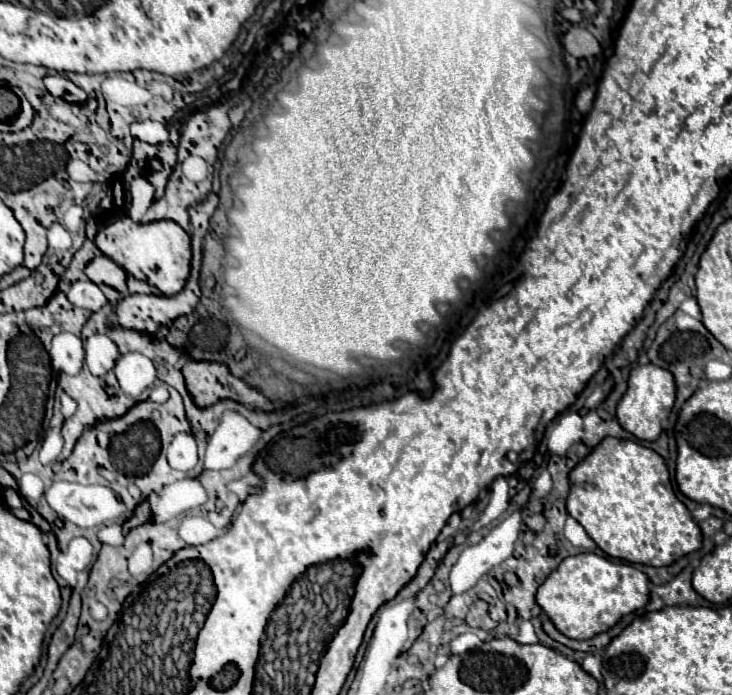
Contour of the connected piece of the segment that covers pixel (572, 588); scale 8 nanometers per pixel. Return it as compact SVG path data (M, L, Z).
M576 554L576 556L564 558L558 564L558 568L544 580L544 584L536 592L536 604L552 620L556 630L560 630L564 636L574 638L574 640L588 640L612 628L622 616L638 608L644 608L648 602L648 596L650 596L648 578L638 568L630 564L614 564L612 560L602 558L598 554Z

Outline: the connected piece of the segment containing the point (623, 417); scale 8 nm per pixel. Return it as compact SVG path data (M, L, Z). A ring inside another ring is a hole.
M654 364L632 368L632 372L628 376L628 390L616 406L618 424L624 430L628 430L630 434L634 434L638 440L646 440L646 442L656 440L662 432L662 426L660 426L662 420L666 420L672 410L674 394L676 394L674 378L670 378L668 370L662 370Z

